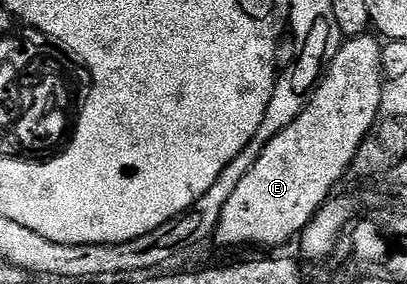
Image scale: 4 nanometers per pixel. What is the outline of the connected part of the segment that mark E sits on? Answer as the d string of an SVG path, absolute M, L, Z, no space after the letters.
M373 35L351 36L339 47L336 58L328 67L318 87L306 102L306 108L256 158L252 170L244 174L244 179L236 185L236 190L228 197L224 210L220 210L220 222L216 240L230 248L242 248L251 244L254 248L278 248L297 237L310 224L310 219L318 209L331 199L334 187L349 173L350 164L360 150L361 142L375 121L379 119L384 73L382 71L381 43L373 40Z

